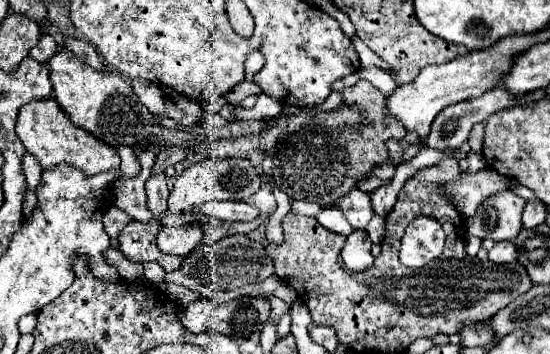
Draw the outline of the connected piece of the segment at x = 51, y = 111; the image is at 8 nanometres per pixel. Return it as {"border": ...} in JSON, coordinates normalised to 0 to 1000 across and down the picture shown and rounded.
{"border":[[[76,277],[76,282],[58,282],[58,288],[44,294],[33,322],[29,379],[36,384],[47,424],[73,452],[73,469],[80,480],[105,469],[105,463],[138,469],[156,492],[182,492],[193,480],[218,475],[215,429],[204,412],[196,412],[193,401],[167,384],[164,373],[135,356],[131,339],[116,322],[116,311],[105,299],[105,288],[98,277]]]}

